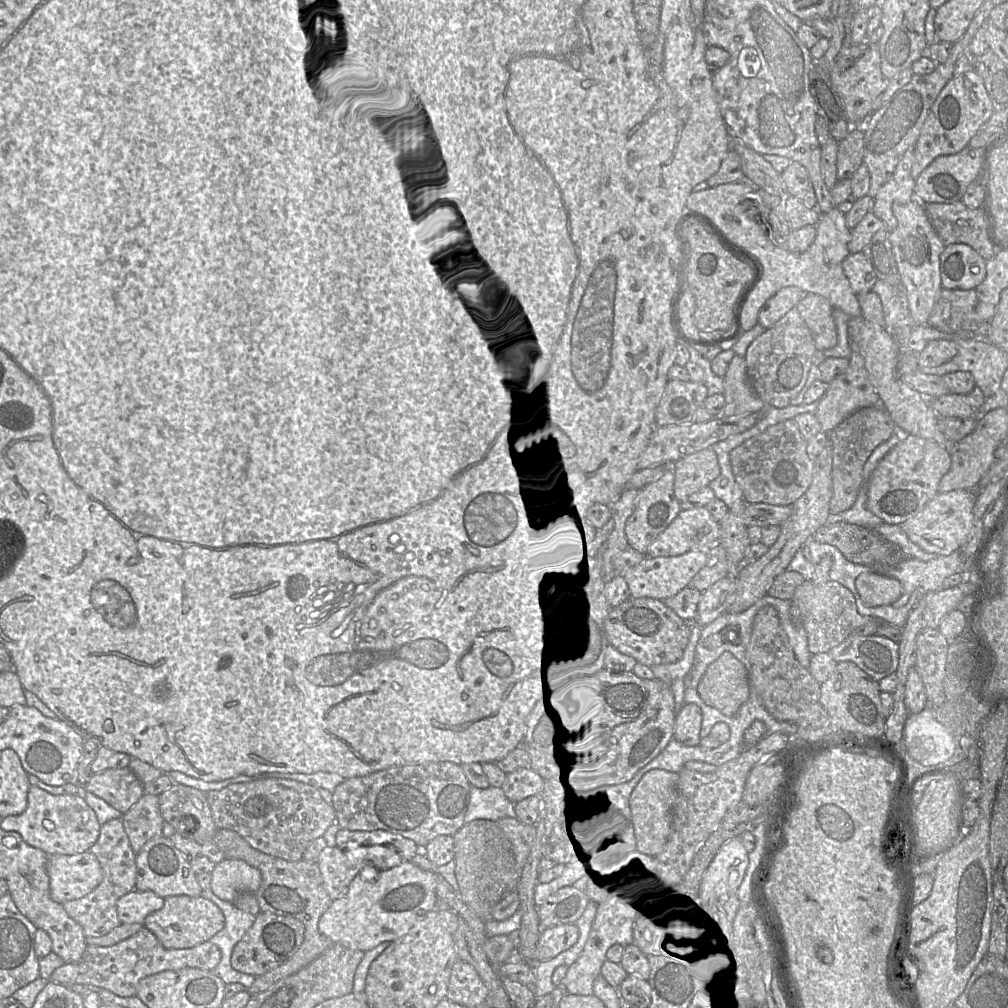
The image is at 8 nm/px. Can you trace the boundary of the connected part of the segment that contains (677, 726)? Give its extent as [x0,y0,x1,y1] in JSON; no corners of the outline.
[673,703,702,746]

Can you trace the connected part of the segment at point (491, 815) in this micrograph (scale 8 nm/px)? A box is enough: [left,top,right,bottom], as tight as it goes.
[466,785,516,824]

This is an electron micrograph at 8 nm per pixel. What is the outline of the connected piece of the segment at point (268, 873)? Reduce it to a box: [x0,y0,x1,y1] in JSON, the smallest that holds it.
[212,829,333,995]

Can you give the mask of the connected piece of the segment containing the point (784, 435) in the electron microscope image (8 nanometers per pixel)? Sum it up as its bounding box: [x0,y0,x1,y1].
[729,420,813,505]

